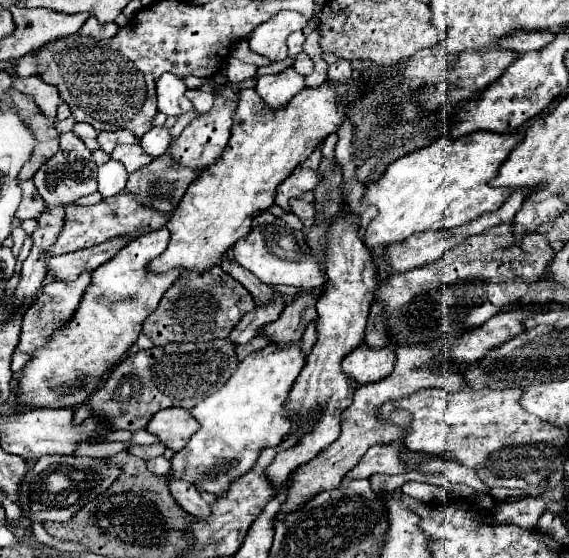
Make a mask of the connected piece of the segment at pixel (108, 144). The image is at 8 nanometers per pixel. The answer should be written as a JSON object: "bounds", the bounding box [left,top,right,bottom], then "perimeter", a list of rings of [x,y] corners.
{"bounds":[98,129,140,153],"perimeter":[[[122,129],[122,131],[112,131],[112,133],[102,131],[102,133],[98,135],[98,143],[100,143],[100,147],[102,147],[106,153],[112,153],[112,149],[114,149],[118,143],[140,143],[140,139],[134,137],[134,133],[130,133],[128,129]]]}

